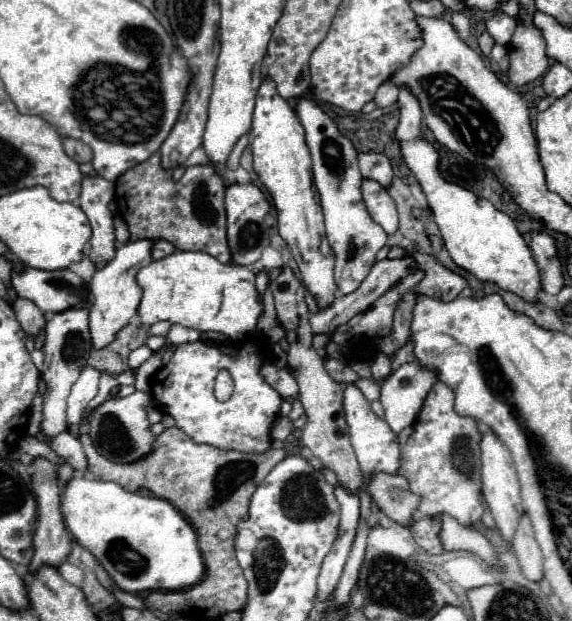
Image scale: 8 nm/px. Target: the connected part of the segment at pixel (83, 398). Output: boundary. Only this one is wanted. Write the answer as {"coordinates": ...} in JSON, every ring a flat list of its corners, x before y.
{"coordinates":[[87,366,81,372,79,380,73,384,71,394,69,394,69,402,67,402,67,424,69,426,83,422,89,402,97,396,97,388,99,388,99,370]]}

